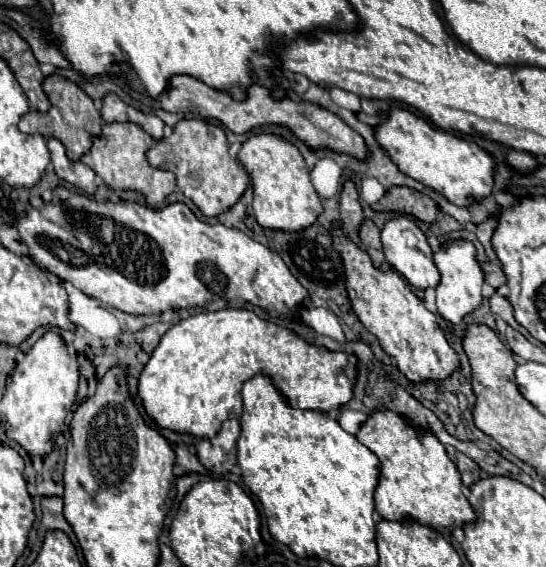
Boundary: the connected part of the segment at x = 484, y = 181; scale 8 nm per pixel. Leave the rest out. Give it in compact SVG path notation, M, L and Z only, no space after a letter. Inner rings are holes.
M391 109L383 125L375 127L375 137L387 155L399 165L399 171L439 191L449 203L467 207L467 203L481 201L493 191L495 169L491 153L481 149L477 143L429 125L423 117L417 117L407 109Z

